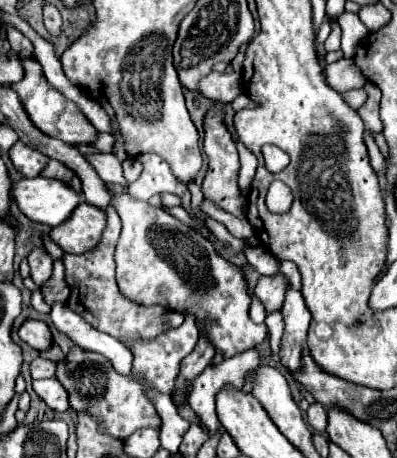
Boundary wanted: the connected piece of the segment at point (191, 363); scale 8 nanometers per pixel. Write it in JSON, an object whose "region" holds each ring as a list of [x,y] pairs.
{"region":[[[199,336],[199,342],[197,342],[195,350],[189,356],[185,356],[185,360],[181,362],[181,372],[179,372],[177,382],[175,382],[175,400],[183,400],[185,398],[187,382],[191,378],[197,378],[211,364],[213,354],[215,354],[215,348],[209,342],[209,338],[207,336]]]}

